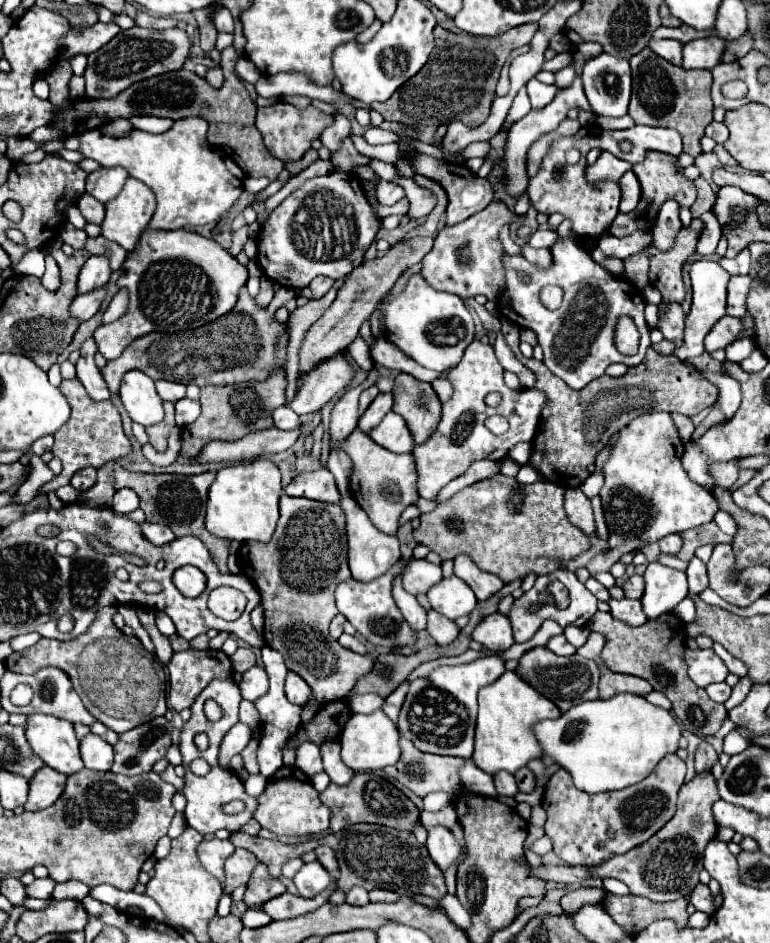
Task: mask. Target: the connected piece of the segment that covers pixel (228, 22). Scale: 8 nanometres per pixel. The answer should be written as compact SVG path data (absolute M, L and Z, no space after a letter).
M221 7L221 9L215 13L215 27L217 27L217 31L233 33L233 17L231 17L229 9Z

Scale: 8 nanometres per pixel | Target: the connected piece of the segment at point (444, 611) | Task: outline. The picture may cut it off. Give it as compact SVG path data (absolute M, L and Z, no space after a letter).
M451 575L449 579L441 579L441 583L433 585L427 591L427 599L431 603L431 609L435 609L451 621L455 621L461 615L469 615L477 605L471 587L455 575Z

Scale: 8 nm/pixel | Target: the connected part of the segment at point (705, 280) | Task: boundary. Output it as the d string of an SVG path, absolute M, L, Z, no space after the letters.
M699 259L695 263L689 265L689 277L691 277L691 285L693 285L693 305L689 315L685 317L685 337L683 337L683 345L675 347L675 357L679 357L681 361L687 361L691 357L697 357L705 351L703 347L703 339L705 335L711 331L711 327L725 315L725 299L727 299L727 283L729 283L729 273L711 259Z

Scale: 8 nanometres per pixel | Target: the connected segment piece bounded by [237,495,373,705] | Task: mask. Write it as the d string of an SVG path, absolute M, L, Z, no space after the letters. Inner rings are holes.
M283 495L281 517L269 543L241 543L237 561L263 597L265 629L263 637L271 649L277 649L289 671L301 675L323 705L345 699L355 683L371 673L373 657L347 651L329 637L329 623L337 615L333 591L351 577L347 565L345 513L339 505L319 503L303 497ZM299 591L299 607L293 605Z

